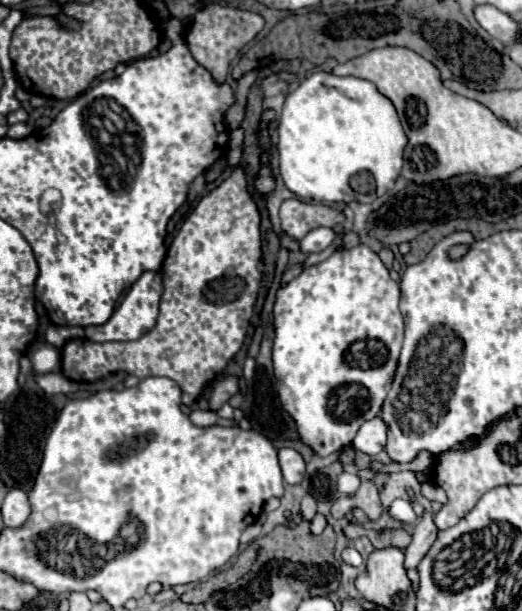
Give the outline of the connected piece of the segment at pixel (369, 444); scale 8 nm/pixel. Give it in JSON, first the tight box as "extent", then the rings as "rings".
{"extent":[353,418,387,456],"rings":[[[373,418],[359,428],[359,432],[353,440],[353,448],[359,452],[365,452],[369,456],[377,456],[385,448],[385,434],[387,434],[387,428],[385,428],[383,420]]]}

